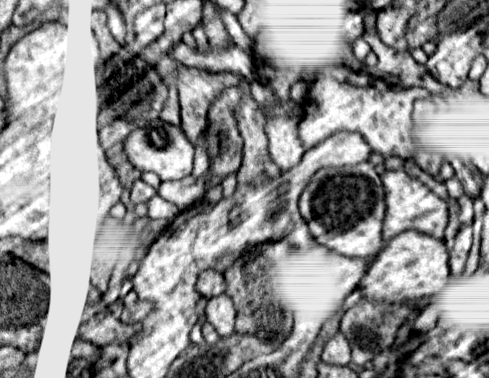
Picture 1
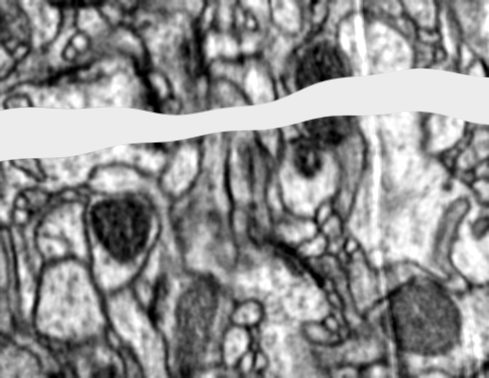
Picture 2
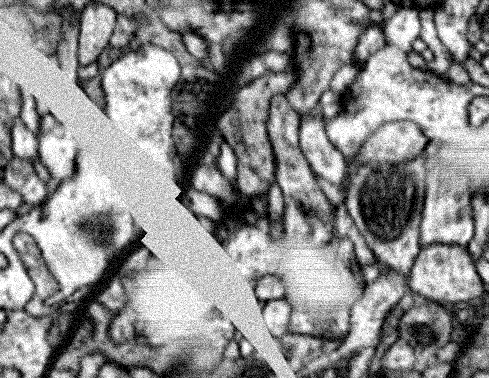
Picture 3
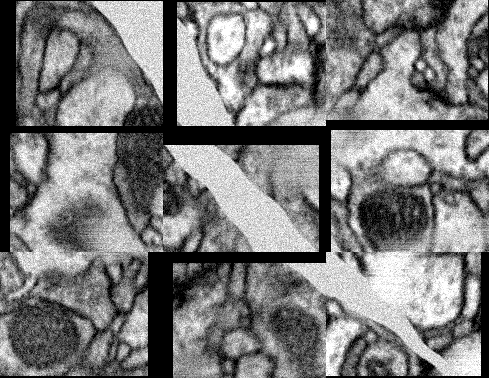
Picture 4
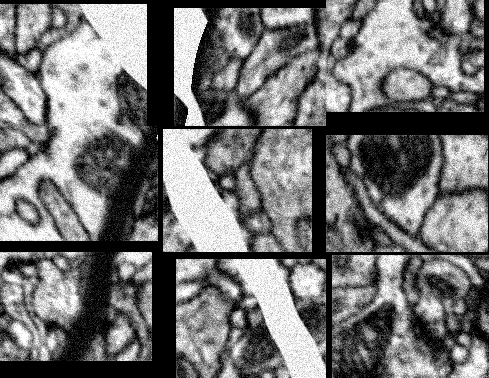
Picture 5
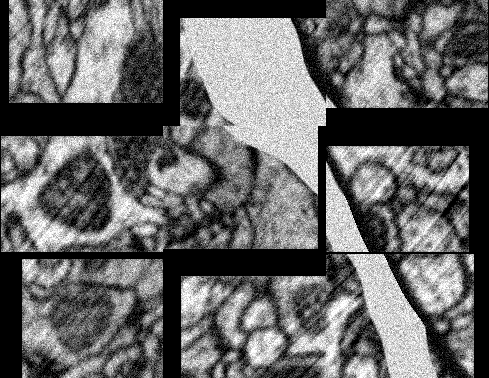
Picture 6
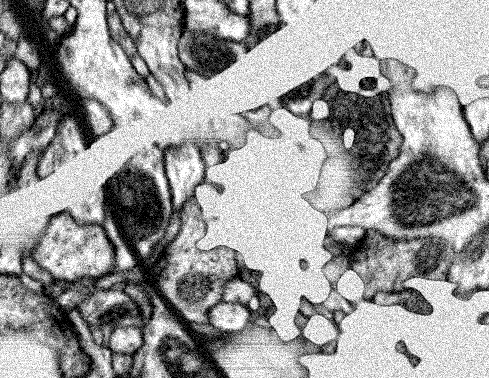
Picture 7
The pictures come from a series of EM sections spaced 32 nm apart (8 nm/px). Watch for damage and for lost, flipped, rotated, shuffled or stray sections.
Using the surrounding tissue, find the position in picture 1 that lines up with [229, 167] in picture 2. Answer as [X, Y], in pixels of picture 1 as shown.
[240, 145]

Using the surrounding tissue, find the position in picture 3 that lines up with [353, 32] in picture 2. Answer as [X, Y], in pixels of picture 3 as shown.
[160, 65]

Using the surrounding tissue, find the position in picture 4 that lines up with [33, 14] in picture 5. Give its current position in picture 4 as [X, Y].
[62, 51]

